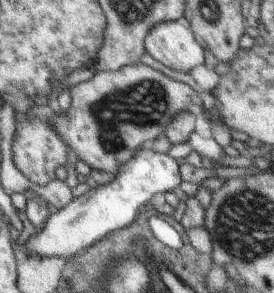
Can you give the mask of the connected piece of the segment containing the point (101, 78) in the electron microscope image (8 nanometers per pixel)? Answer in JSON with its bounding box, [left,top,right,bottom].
[49,63,202,174]

